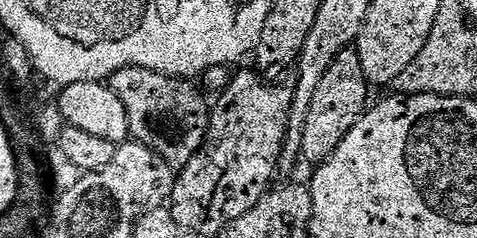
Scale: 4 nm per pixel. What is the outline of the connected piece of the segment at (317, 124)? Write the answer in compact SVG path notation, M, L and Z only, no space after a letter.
M355 49L338 53L336 59L326 69L326 77L322 77L322 85L314 93L314 101L310 101L310 113L306 117L306 129L302 133L301 156L309 159L312 165L325 163L338 149L338 145L350 133L360 116L369 106L368 90L370 84L364 78L360 54Z

